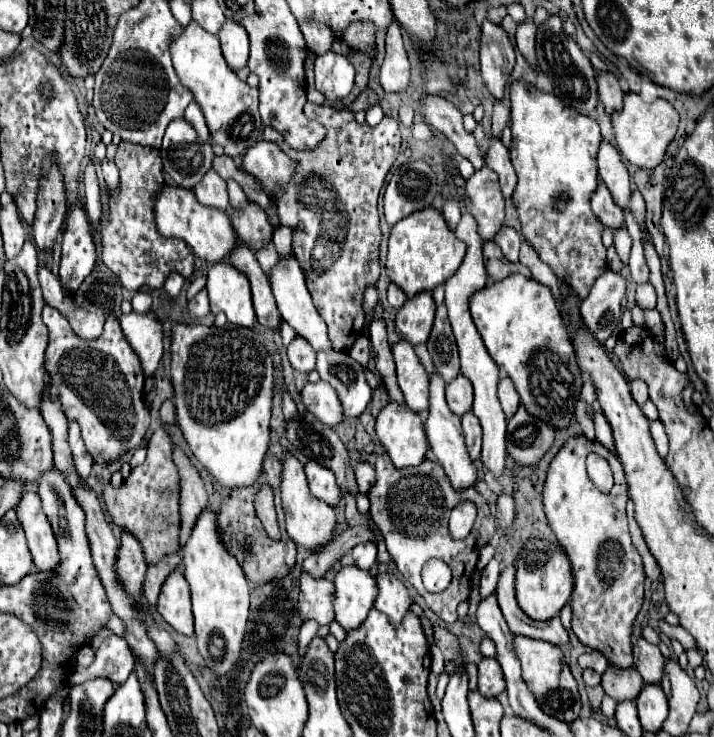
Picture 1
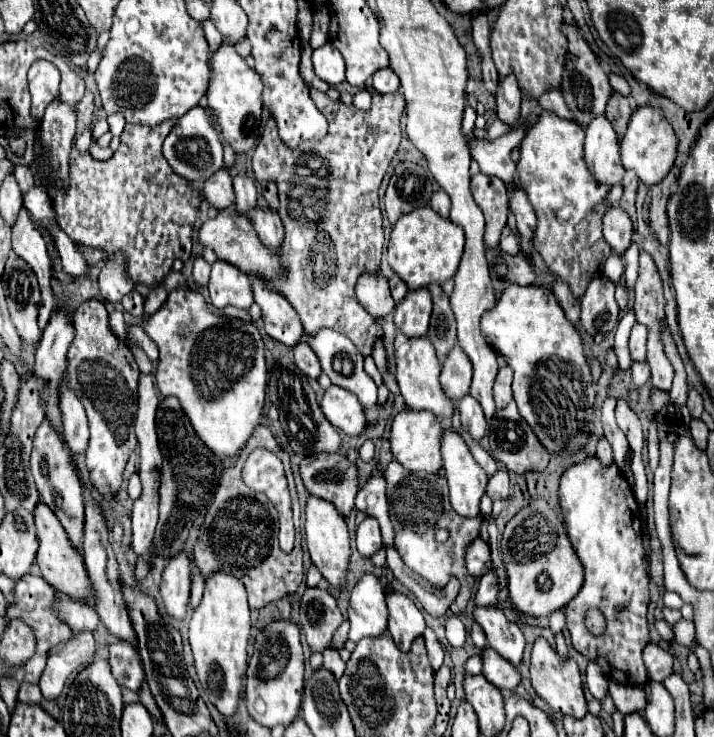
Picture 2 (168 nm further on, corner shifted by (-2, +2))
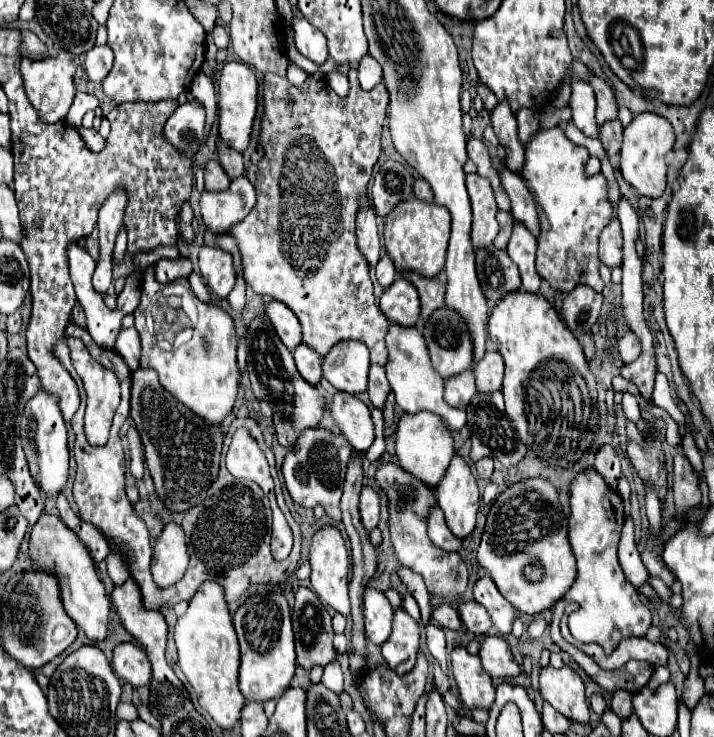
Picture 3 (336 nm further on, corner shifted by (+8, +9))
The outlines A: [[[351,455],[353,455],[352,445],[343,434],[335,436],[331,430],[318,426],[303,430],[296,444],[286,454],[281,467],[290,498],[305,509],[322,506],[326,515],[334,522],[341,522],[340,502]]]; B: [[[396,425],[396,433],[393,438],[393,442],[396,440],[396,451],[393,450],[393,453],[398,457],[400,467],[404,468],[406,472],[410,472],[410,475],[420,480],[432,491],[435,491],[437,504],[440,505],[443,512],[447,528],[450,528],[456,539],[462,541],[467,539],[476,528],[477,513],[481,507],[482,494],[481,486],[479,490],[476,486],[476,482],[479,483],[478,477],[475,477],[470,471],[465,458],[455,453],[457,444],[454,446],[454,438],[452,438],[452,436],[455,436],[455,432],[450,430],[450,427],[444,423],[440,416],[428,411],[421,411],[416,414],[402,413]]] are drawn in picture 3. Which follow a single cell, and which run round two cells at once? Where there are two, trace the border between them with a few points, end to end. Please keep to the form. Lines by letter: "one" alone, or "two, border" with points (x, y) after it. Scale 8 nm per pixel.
A: one
B: two, border (455, 453), (444, 472), (435, 490)

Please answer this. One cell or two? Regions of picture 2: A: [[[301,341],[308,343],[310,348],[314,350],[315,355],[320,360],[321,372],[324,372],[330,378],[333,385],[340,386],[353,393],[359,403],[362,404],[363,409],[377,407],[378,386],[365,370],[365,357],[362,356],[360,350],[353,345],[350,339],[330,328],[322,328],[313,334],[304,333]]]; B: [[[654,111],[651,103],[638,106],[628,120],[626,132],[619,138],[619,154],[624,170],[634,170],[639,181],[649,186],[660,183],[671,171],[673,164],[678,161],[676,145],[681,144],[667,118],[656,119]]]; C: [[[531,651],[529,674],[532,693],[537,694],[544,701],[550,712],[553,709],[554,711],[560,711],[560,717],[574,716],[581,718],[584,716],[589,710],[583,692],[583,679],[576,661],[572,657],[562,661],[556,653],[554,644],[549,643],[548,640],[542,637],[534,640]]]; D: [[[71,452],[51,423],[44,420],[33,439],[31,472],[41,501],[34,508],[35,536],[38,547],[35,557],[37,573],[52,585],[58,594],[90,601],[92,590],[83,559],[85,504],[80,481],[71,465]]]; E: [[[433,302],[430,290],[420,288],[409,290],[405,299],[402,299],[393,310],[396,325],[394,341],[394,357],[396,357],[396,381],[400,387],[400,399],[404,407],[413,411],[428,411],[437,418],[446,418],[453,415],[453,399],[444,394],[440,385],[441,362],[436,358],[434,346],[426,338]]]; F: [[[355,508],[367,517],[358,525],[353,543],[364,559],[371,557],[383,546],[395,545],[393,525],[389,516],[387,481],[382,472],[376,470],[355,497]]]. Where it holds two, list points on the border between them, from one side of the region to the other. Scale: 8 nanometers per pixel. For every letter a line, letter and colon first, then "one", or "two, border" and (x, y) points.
A: one
B: one
C: one
D: two, border (41, 501), (57, 518), (70, 544), (77, 551), (82, 552)
E: two, border (396, 331), (401, 331), (410, 337), (424, 336)
F: two, border (367, 516), (369, 515), (377, 522), (383, 545)

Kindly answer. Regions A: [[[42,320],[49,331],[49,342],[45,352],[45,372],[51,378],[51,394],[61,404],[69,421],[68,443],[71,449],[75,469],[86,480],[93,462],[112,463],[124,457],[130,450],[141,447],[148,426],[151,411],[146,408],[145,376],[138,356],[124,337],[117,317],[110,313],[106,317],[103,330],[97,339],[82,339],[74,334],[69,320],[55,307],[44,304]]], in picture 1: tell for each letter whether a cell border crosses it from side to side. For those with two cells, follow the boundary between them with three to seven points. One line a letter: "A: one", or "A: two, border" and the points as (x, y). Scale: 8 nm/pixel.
A: two, border (69, 422), (74, 421), (79, 426), (81, 439), (93, 461)

